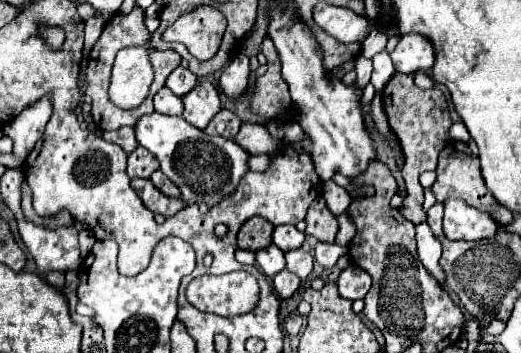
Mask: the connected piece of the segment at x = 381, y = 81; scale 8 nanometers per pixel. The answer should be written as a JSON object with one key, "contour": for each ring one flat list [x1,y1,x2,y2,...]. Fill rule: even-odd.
{"contour":[[383,49,381,53,377,53,373,57,373,77,371,77,371,83,375,85,377,91,381,91,387,85,387,81,391,79,393,73,395,73,395,69,393,69,391,57,389,57,387,49]]}

